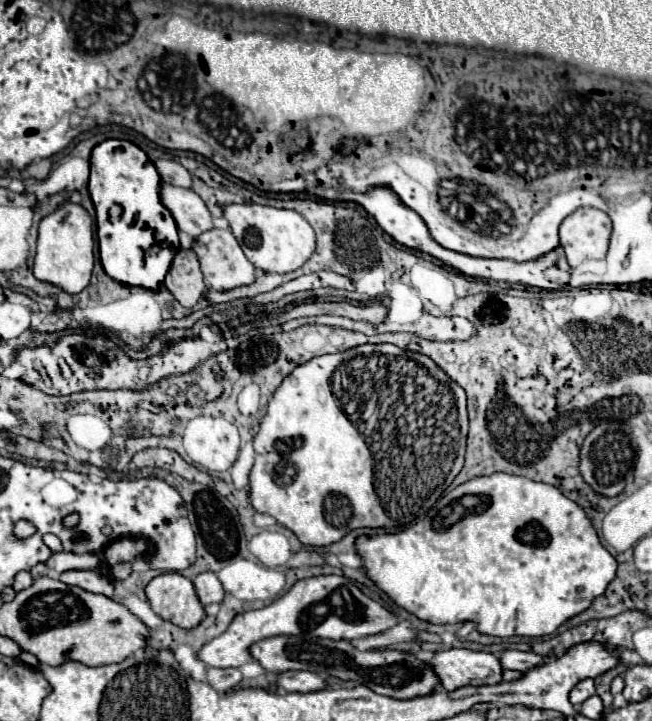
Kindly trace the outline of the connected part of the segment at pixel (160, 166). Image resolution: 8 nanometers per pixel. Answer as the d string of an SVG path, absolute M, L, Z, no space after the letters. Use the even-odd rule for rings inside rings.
M155 160L155 168L165 184L173 184L173 186L181 186L181 188L193 186L191 174L175 160Z

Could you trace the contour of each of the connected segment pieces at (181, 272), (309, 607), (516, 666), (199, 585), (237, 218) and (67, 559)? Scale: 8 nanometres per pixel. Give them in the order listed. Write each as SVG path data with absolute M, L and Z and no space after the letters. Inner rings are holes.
M179 250L175 254L173 266L169 268L163 284L185 308L193 308L203 298L207 288L193 250Z
M317 576L299 580L285 596L277 598L269 606L261 610L251 610L239 614L225 634L213 638L199 650L199 660L211 668L239 668L251 662L249 646L269 636L297 636L307 634L315 638L329 638L329 640L359 640L367 636L381 634L401 622L397 612L391 612L383 604L375 602L361 588L349 580L347 576Z
M503 650L499 656L499 662L507 670L519 670L525 672L537 664L543 662L543 656L535 652L521 652L521 650Z
M201 572L197 578L195 578L195 590L197 590L197 596L199 600L207 606L207 604L213 604L213 602L221 602L223 596L225 596L225 590L217 578L215 572Z
M231 204L223 208L223 216L229 220L231 230L247 260L263 272L287 274L299 270L315 252L313 228L301 214L293 210L279 210L259 204Z
M57 552L47 560L47 568L55 570L57 574L69 572L69 570L97 570L99 556L95 554L69 554L69 552Z

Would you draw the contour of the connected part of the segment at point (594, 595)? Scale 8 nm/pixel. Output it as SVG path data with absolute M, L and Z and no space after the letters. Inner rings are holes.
M491 474L491 476L481 476L481 478L473 478L461 486L457 486L455 490L447 492L445 496L439 498L437 506L433 508L433 514L425 518L425 522L417 522L413 526L409 526L409 530L397 532L397 534L379 534L375 538L361 538L357 542L357 552L361 554L363 562L365 562L365 570L369 574L369 578L383 590L387 592L397 606L405 608L407 612L415 614L421 620L427 620L431 624L457 624L457 622L465 622L471 620L477 624L477 630L483 634L491 634L491 636L529 636L529 638L539 638L539 636L549 636L553 634L565 620L585 612L601 594L605 594L607 586L615 580L617 576L617 560L603 548L603 544L599 542L597 532L593 530L589 518L585 516L583 508L577 506L573 500L569 500L567 496L563 496L555 486L549 484L541 484L541 482L533 482L529 478L523 476L513 476L513 474ZM449 508L465 508L465 516L461 520L457 520L451 528L445 526L445 530L433 530L433 518L449 518ZM529 522L541 522L541 526L545 526L545 530L549 536L549 546L525 546L525 542L521 542L517 538L519 530L523 526L527 526Z

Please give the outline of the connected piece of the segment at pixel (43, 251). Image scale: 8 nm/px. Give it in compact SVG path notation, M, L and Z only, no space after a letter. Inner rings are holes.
M73 202L61 204L53 214L45 216L39 224L37 252L33 274L37 280L47 282L71 296L79 294L89 286L93 272L93 219L83 206Z

